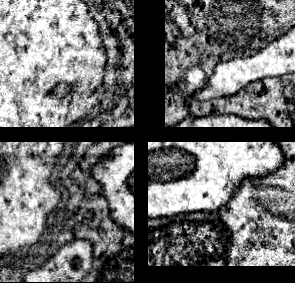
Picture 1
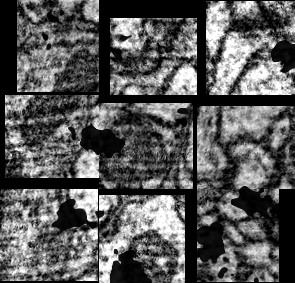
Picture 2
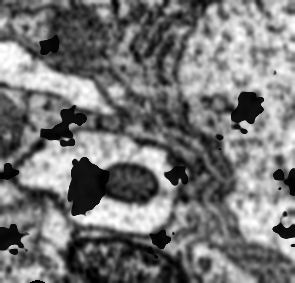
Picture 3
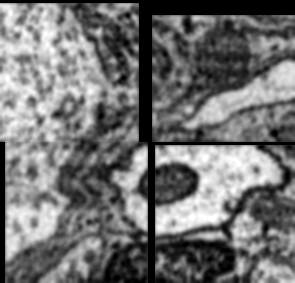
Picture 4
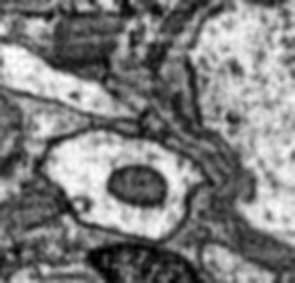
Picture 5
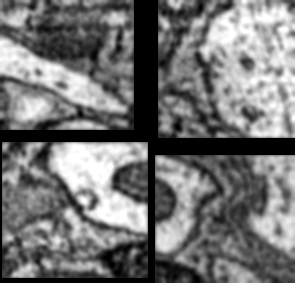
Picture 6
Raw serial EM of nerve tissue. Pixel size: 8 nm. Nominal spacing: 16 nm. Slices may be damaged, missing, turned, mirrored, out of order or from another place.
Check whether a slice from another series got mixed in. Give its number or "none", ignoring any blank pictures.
2

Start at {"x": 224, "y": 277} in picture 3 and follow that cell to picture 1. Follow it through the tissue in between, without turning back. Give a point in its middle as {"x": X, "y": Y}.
{"x": 70, "y": 263}

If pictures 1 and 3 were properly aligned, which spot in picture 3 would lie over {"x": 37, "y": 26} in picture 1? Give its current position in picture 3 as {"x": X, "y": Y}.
{"x": 243, "y": 41}

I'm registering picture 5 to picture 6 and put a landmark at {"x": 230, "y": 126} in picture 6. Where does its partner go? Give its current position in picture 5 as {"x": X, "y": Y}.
{"x": 215, "y": 133}

